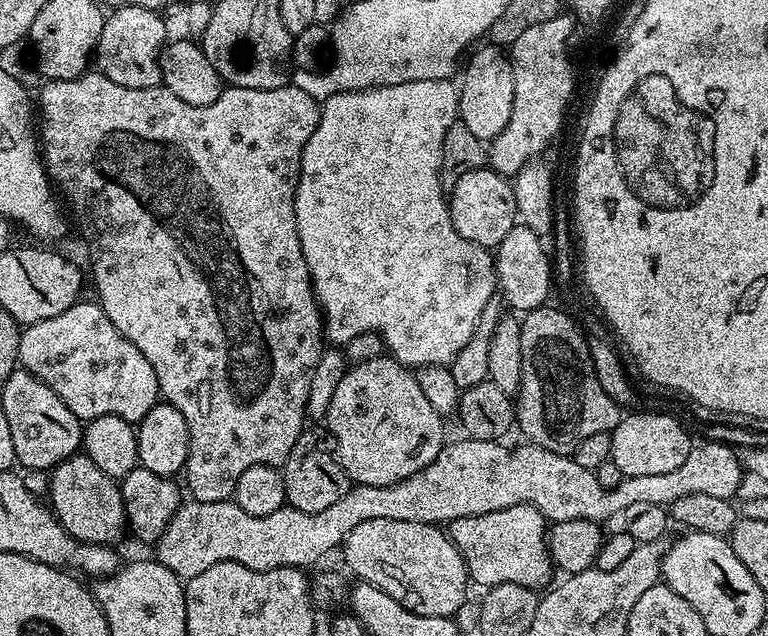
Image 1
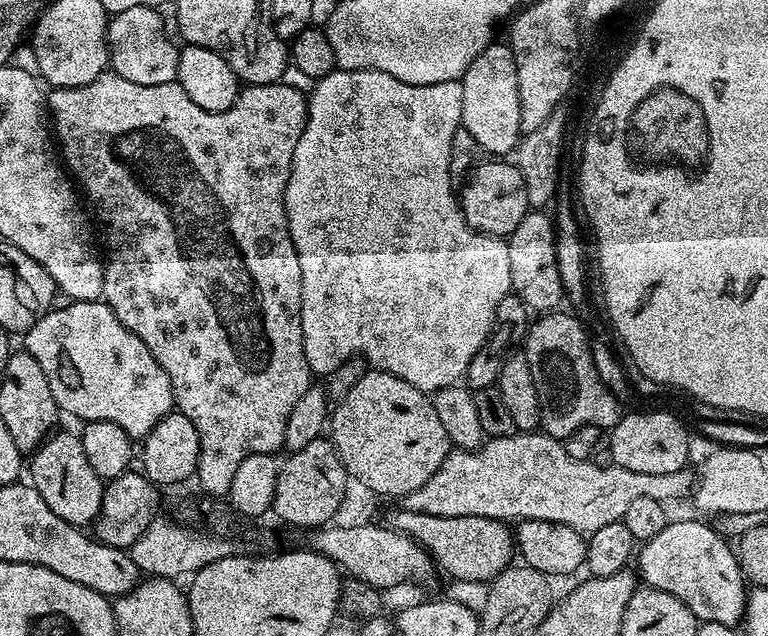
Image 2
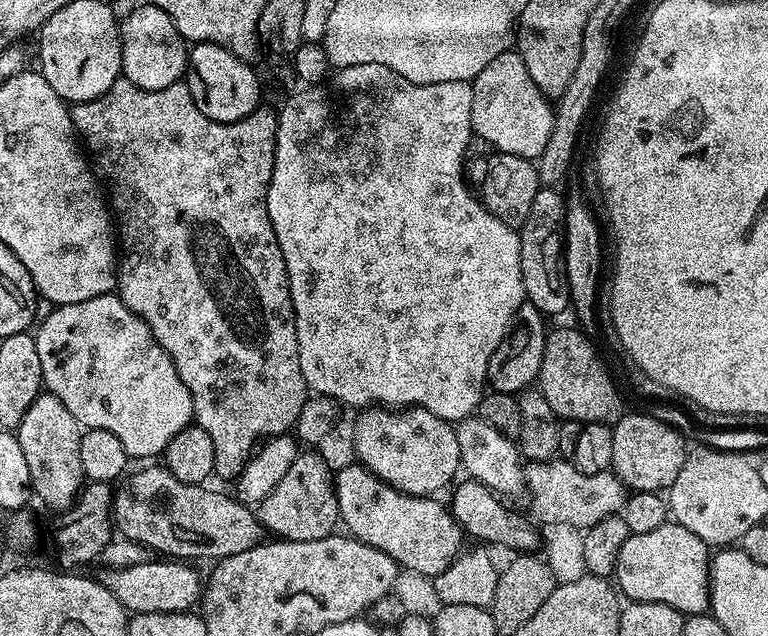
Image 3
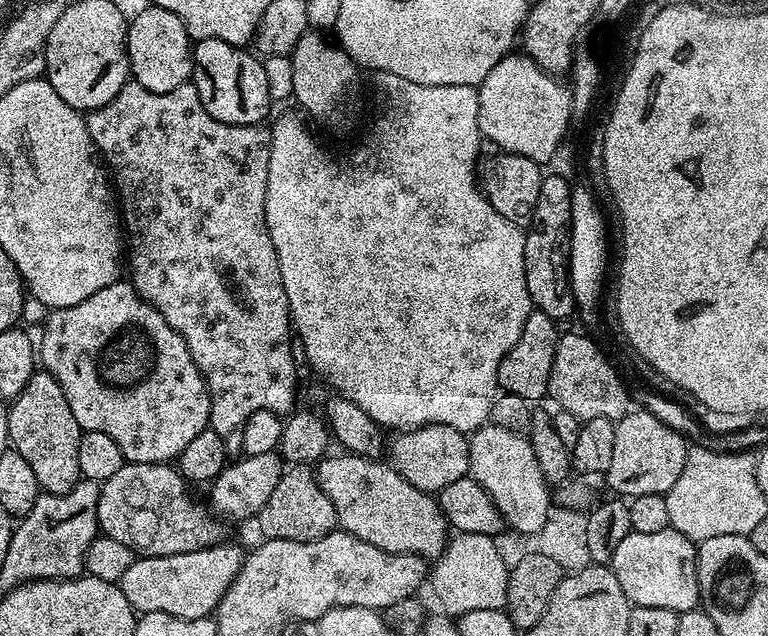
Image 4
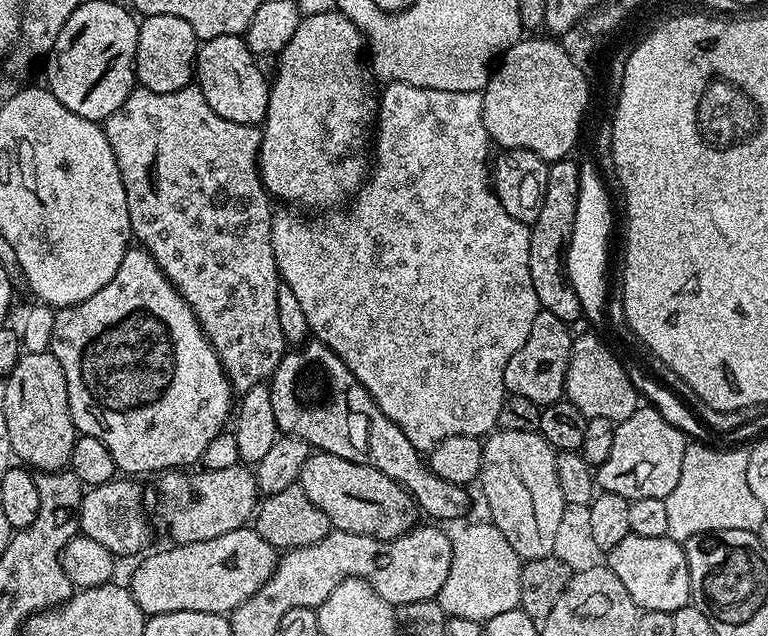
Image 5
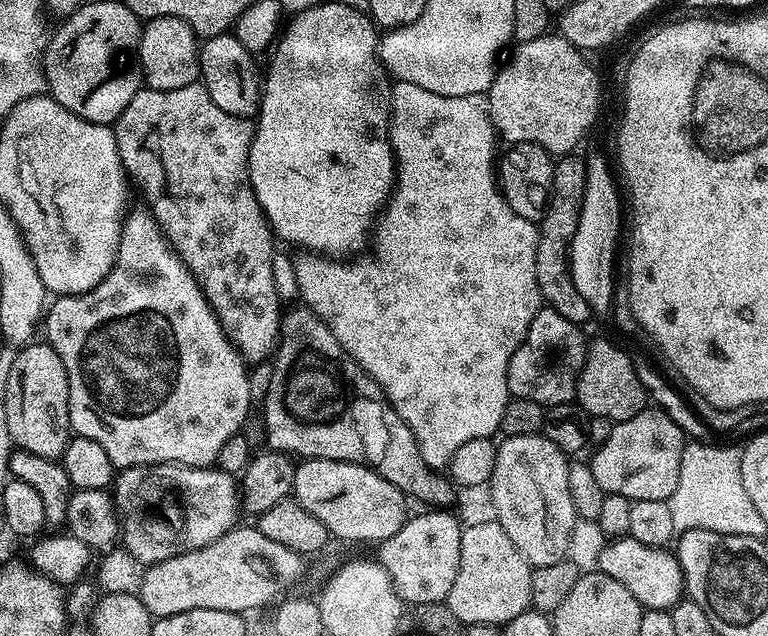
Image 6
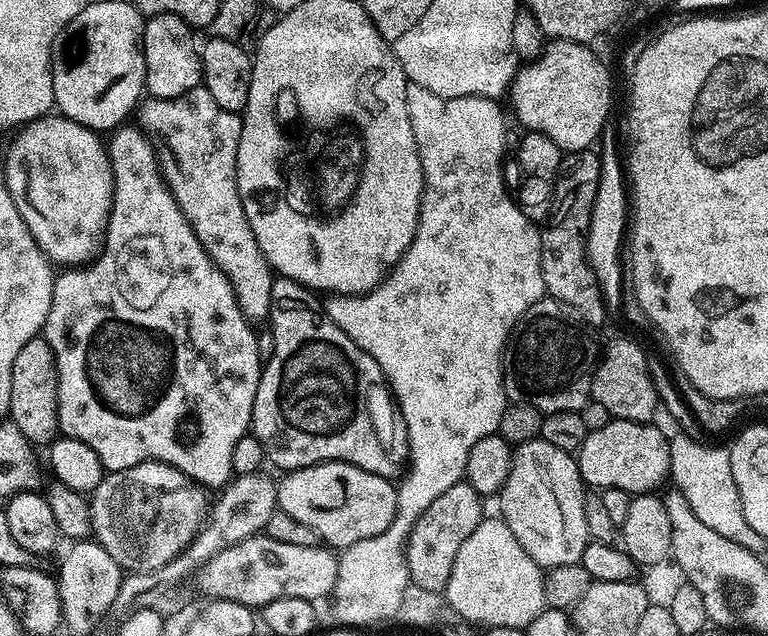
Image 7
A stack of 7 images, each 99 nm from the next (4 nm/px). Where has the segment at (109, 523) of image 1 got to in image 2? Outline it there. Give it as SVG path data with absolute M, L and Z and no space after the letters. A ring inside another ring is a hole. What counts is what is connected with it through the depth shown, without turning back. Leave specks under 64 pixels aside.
M56 430L49 435L48 439L31 453L32 465L27 465L26 472L30 477L33 488L42 494L42 502L58 514L66 522L70 522L76 528L83 529L95 521L100 512L102 498L104 497L105 481L94 474L94 466L86 459L86 450L82 450L82 442L79 435L74 431L60 432Z

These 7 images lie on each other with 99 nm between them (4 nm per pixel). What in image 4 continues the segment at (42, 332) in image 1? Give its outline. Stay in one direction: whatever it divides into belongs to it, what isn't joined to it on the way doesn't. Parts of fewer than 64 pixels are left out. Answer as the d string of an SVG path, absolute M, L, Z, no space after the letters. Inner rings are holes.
M131 283L111 284L106 286L106 290L98 290L98 294L86 298L86 302L78 302L69 308L53 308L47 315L48 321L44 324L44 337L39 337L38 340L38 360L43 371L49 372L58 382L58 386L62 386L62 394L66 394L66 402L70 402L70 411L74 413L80 429L84 432L110 434L110 438L114 438L114 442L118 442L118 450L122 450L127 463L167 464L175 461L182 454L182 450L186 450L186 446L198 434L202 434L204 428L209 427L208 419L212 403L208 387L198 366L194 366L194 358L190 358L190 350L186 350L186 342L182 338L182 334L178 334L178 330L174 330L170 326L170 322L166 322L166 318L162 318L162 314L158 314L158 310L154 310L154 306L150 306L145 300L140 299L140 295Z

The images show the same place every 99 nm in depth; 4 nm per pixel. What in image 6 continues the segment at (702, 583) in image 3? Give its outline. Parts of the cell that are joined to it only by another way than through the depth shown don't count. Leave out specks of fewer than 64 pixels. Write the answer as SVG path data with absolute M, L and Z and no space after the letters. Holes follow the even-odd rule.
M629 535L612 538L605 543L598 556L597 569L614 578L614 582L622 582L622 586L638 598L640 607L645 610L670 610L686 592L684 575L675 555L662 548L642 546L642 542Z

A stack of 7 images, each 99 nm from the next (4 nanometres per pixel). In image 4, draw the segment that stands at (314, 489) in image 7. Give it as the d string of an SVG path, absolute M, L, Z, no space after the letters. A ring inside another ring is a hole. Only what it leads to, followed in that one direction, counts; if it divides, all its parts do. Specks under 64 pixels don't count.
M332 454L319 461L314 471L317 482L323 486L330 502L334 502L336 522L343 531L362 538L362 542L370 542L370 546L378 546L378 550L386 550L390 554L419 556L432 562L444 553L444 546L450 539L450 525L433 493L418 490L418 486L410 486L410 482L406 482L406 478L402 478L402 474L398 474L391 463L383 459L355 454L340 455L344 456Z

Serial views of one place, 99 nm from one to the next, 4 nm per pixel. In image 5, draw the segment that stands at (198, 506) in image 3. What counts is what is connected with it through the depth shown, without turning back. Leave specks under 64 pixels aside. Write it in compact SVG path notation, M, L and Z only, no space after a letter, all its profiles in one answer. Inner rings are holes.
M114 478L105 484L97 484L89 487L84 493L84 499L80 501L80 532L85 536L94 538L94 542L98 542L102 546L106 546L106 550L110 550L112 555L117 558L123 556L132 556L135 552L143 553L144 547L148 544L152 532L148 529L148 520L144 517L144 496L140 493L140 488L136 484L137 481L132 478Z

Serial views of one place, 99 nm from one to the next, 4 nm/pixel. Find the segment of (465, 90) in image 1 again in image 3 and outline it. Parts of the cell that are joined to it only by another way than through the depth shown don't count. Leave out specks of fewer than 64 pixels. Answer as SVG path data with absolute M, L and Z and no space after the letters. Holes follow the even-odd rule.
M509 50L498 54L470 81L472 131L489 142L496 152L505 152L535 161L543 152L551 132L553 105L534 86L520 53Z

